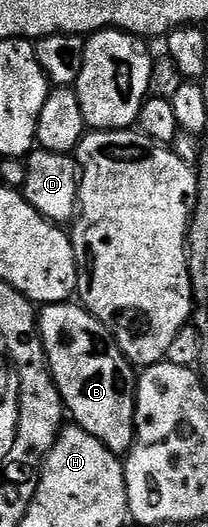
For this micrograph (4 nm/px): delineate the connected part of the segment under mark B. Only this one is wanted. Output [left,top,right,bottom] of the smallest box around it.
[37,301,137,455]

